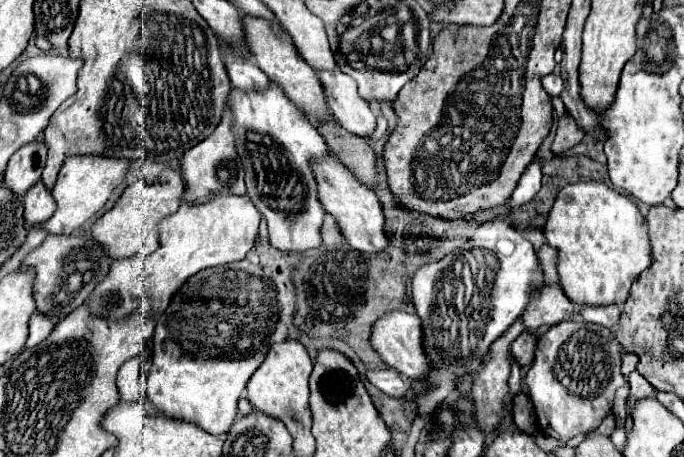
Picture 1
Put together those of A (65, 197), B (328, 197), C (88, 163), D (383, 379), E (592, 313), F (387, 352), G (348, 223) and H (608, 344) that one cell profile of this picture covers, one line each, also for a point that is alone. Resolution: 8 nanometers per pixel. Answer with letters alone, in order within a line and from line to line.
A C
B G
D
E
F
H

